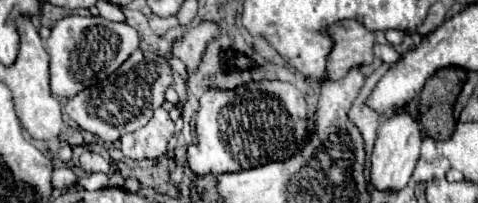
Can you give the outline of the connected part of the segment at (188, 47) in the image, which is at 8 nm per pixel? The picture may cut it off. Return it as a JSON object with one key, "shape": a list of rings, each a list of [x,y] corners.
{"shape":[[[200,21],[196,27],[190,27],[186,33],[182,33],[182,37],[174,39],[172,49],[170,49],[170,57],[178,57],[186,63],[188,69],[196,71],[200,67],[202,55],[208,47],[208,43],[212,39],[216,39],[220,35],[220,25],[214,21]]]}

